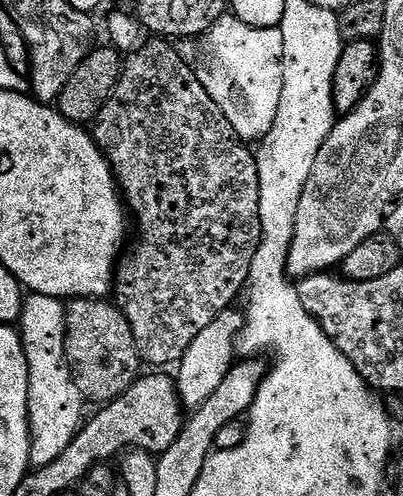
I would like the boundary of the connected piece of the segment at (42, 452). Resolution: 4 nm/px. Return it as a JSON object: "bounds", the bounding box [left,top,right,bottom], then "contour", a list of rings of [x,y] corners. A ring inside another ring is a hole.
{"bounds":[19,293,79,469],"contour":[[[29,293],[21,302],[19,332],[29,372],[29,464],[33,469],[47,467],[47,463],[59,459],[79,428],[79,394],[65,354],[65,306],[60,297],[38,293]]]}

